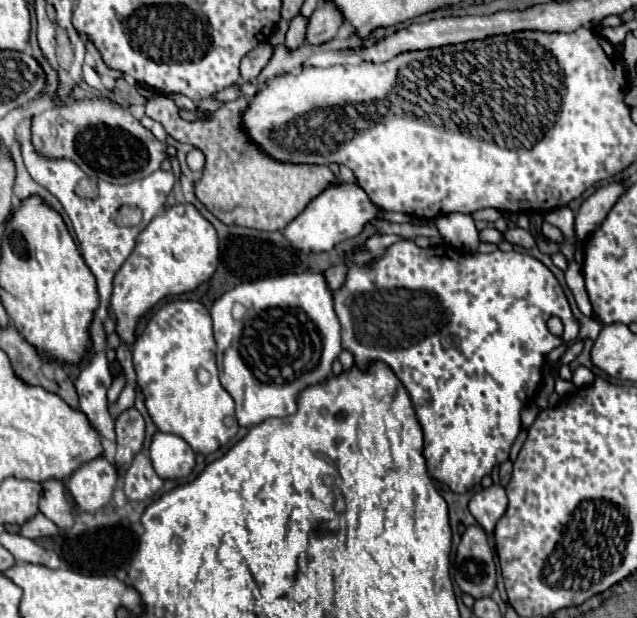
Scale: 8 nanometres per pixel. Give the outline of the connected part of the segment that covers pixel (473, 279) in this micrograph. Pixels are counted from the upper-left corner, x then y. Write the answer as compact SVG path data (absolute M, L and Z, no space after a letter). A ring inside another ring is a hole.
M399 241L399 243L391 245L391 247L387 247L385 255L379 257L375 263L371 263L371 267L367 267L367 265L351 265L349 271L347 271L345 285L335 293L333 299L335 299L335 313L337 313L339 323L341 323L343 347L349 349L355 355L357 365L365 365L369 361L381 359L403 381L403 385L407 387L407 391L411 395L417 419L419 419L419 423L423 427L423 435L425 435L423 453L425 453L425 459L427 459L429 475L433 479L437 479L437 481L447 483L453 493L469 491L471 487L481 483L481 479L485 475L489 475L495 465L503 463L509 457L509 449L511 449L515 437L521 431L521 419L519 419L521 409L527 403L527 399L533 399L537 390L536 387L539 386L540 381L543 379L543 366L547 353L551 349L559 347L559 345L569 343L571 339L577 339L579 327L581 327L579 321L573 317L571 307L567 303L567 297L565 297L559 281L555 279L555 275L541 261L537 261L531 255L519 253L519 251L503 253L503 251L497 249L497 251L487 253L487 255L481 255L481 253L471 255L471 253L459 253L457 249L453 249L447 243L435 245L435 247L429 247L429 249L421 249L413 241ZM551 315L557 315L563 321L565 331L563 331L561 337L551 335L547 325L545 325Z

